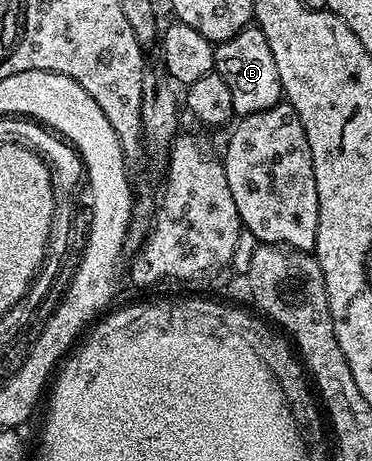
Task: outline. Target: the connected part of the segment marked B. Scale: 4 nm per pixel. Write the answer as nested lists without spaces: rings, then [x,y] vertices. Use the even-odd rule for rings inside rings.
[[[254,24],[215,46],[214,73],[225,80],[236,115],[265,112],[265,108],[280,105],[283,98],[281,76],[277,76],[277,64],[273,61],[269,40],[265,40],[265,32],[261,32]]]

